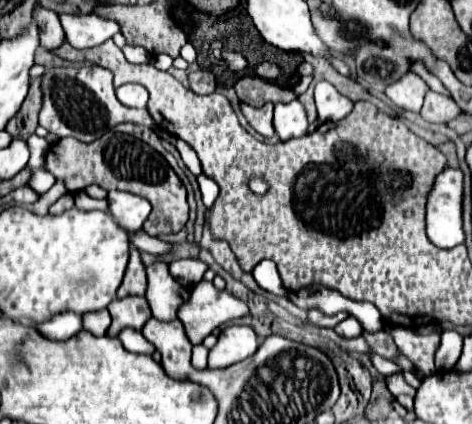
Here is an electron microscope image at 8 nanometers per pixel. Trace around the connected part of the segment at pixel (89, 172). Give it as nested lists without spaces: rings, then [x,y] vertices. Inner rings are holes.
[[[109,130],[91,144],[85,144],[77,138],[61,138],[59,142],[51,144],[47,152],[47,170],[55,176],[55,180],[63,180],[69,192],[79,192],[89,184],[97,184],[105,190],[125,190],[147,198],[153,210],[145,220],[143,230],[149,236],[179,232],[189,218],[187,190],[173,168],[157,150],[129,134]]]

